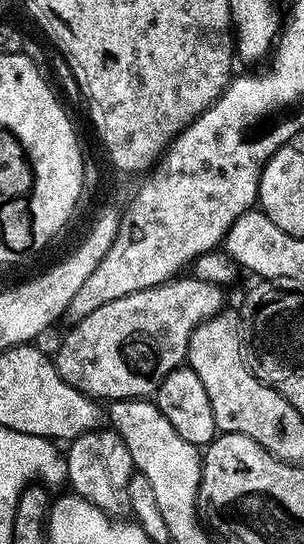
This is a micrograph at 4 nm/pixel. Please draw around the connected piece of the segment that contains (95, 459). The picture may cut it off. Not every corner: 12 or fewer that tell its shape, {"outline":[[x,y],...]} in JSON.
{"outline":[[111,427],[67,446],[67,484],[117,519],[130,510],[130,451]]}

